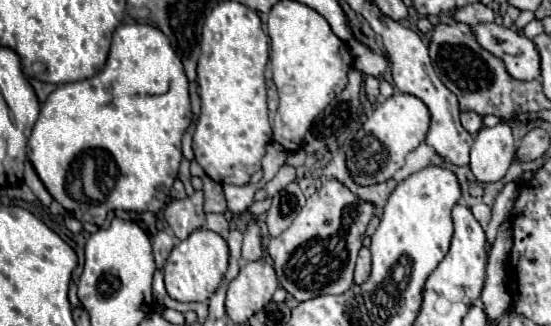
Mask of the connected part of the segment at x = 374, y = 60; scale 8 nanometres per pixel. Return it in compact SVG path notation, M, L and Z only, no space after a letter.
M349 40L349 50L351 50L351 56L355 60L355 68L361 70L363 74L369 74L369 76L375 76L375 78L381 78L387 70L387 62L383 56L375 54L373 50L369 50L365 44L357 42L357 40Z

